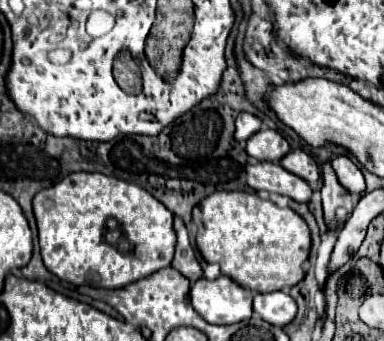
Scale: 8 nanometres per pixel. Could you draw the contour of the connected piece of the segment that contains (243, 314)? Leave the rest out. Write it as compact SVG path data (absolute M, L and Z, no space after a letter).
M220 275L218 279L198 279L190 289L190 299L194 309L208 323L230 325L246 321L252 317L252 297L254 293L234 279Z

